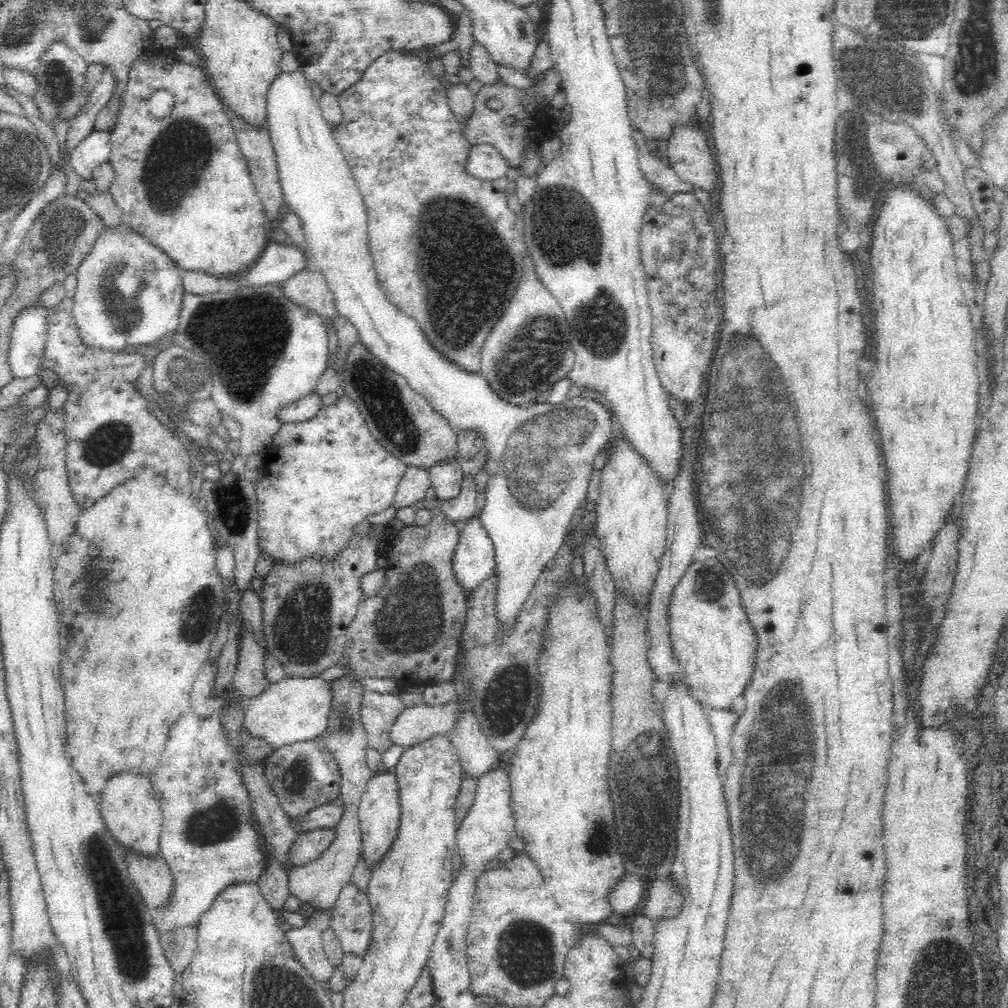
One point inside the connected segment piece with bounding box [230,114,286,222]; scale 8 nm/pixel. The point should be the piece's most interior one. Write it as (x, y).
(256, 145)

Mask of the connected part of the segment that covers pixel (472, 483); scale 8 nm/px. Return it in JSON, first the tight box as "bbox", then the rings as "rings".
{"bbox":[438,476,480,523],"rings":[[[466,476],[462,481],[460,494],[452,500],[443,501],[438,511],[449,516],[452,520],[464,523],[480,512],[476,506],[476,496],[478,494],[475,476]]]}

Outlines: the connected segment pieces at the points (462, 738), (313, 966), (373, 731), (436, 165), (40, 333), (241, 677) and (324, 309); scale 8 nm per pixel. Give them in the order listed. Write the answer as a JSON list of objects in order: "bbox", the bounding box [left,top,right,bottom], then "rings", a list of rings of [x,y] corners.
[{"bbox":[448,710,499,780],"rings":[[[471,710],[462,714],[448,737],[458,753],[464,775],[480,780],[484,774],[494,770],[492,766],[499,756],[488,743]]]},{"bbox":[285,909,334,984],"rings":[[[316,909],[300,928],[288,929],[285,932],[287,939],[293,946],[297,961],[319,983],[328,984],[330,976],[334,974],[334,965],[326,956],[322,933],[331,928],[331,916]]]},{"bbox":[360,690,404,754],"rings":[[[363,690],[360,721],[364,725],[368,748],[381,754],[394,745],[391,730],[396,719],[404,712],[400,693],[380,693]]]},{"bbox":[333,51,526,374],"rings":[[[388,51],[379,56],[368,68],[365,75],[356,84],[347,88],[338,96],[339,105],[343,110],[343,121],[333,128],[333,133],[341,151],[352,170],[352,175],[364,194],[364,203],[368,213],[368,242],[371,257],[375,266],[378,284],[388,298],[400,312],[414,319],[438,355],[460,367],[462,371],[481,374],[482,344],[486,336],[508,308],[508,302],[516,293],[520,276],[522,276],[522,260],[526,252],[523,241],[523,220],[519,214],[513,212],[507,205],[506,194],[498,192],[488,180],[468,175],[469,152],[473,144],[463,133],[463,125],[454,116],[449,105],[446,83],[432,74],[432,69],[422,54],[416,55],[402,51]]]},{"bbox":[9,308,48,379],"rings":[[[29,308],[22,309],[15,318],[13,329],[11,330],[11,345],[9,359],[14,373],[14,379],[24,379],[37,374],[37,369],[42,368],[40,364],[40,356],[42,356],[42,346],[44,346],[44,330],[46,330],[46,316],[48,310]]]},{"bbox":[231,630,270,698],"rings":[[[246,630],[243,634],[238,668],[233,675],[231,686],[235,686],[244,696],[252,698],[264,692],[270,683],[265,674],[265,652],[250,631]]]},{"bbox":[281,267,339,320],"rings":[[[311,267],[300,271],[291,279],[281,283],[284,295],[298,305],[304,305],[327,320],[337,320],[339,317],[336,308],[334,293],[330,291],[325,276],[320,269]]]}]

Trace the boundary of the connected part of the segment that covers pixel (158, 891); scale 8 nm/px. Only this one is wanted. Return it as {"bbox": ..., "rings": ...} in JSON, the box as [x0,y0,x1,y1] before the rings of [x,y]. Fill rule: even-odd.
{"bbox":[124,851,175,912],"rings":[[[132,851],[124,853],[129,878],[132,879],[145,905],[152,912],[165,909],[168,899],[172,898],[175,885],[168,863],[161,855],[148,857],[132,853]]]}

